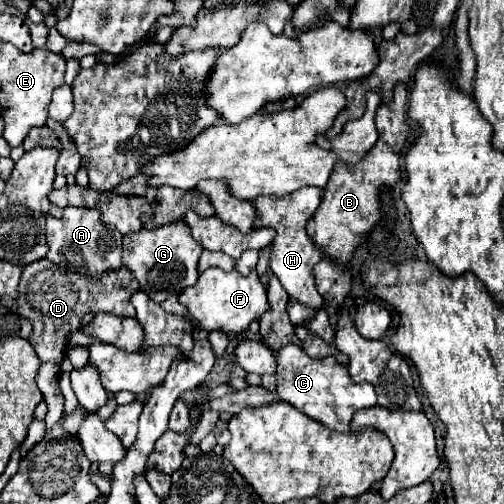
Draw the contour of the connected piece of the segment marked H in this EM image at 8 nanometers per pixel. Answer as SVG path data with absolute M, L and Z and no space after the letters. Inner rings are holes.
M301 188L289 196L259 196L255 200L257 208L257 218L255 218L255 228L261 226L271 226L277 230L277 236L273 240L271 248L271 258L269 258L269 268L271 272L281 280L281 286L287 290L287 294L295 300L299 300L303 306L309 306L313 310L323 308L321 294L315 288L313 280L313 266L323 258L323 250L315 246L315 242L309 238L305 226L307 220L315 214L321 202L321 188Z

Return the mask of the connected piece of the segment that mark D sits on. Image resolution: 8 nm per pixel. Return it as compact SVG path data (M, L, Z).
M41 258L29 266L23 268L23 276L19 282L19 298L17 298L17 312L31 320L33 324L33 336L29 342L33 344L37 356L41 358L41 368L37 374L37 386L43 392L43 400L49 406L49 412L45 416L47 430L53 428L53 424L63 416L63 394L59 390L59 370L63 362L63 352L67 350L67 338L71 332L79 328L79 320L87 312L111 312L117 316L133 316L135 308L129 300L131 292L137 290L137 278L129 268L121 266L117 270L105 272L101 278L83 276L79 272L71 272L67 268L61 268L47 258Z

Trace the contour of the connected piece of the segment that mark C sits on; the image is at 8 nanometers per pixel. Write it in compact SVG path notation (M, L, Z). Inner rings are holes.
M287 344L279 348L277 356L277 390L281 400L293 404L297 410L307 414L313 420L323 422L327 428L337 432L347 432L355 410L375 406L375 390L373 384L361 382L355 384L349 378L349 370L345 364L337 364L335 356L327 358L311 358L305 356L305 350L295 344Z

